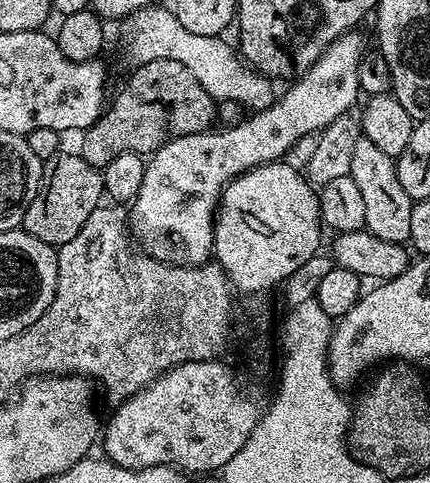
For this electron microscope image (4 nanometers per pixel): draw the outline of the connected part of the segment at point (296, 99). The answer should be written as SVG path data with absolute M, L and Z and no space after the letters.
M352 29L347 34L341 34L323 52L320 60L316 60L316 64L312 64L312 68L308 68L308 72L304 72L301 78L291 81L287 85L290 87L283 94L281 91L266 110L251 113L246 116L250 118L243 117L227 125L224 128L227 130L214 128L209 132L173 138L149 155L144 184L140 184L140 192L132 203L133 233L143 234L146 238L162 238L165 234L171 234L182 245L187 263L201 264L207 261L214 253L214 220L218 212L218 202L222 199L222 189L232 179L240 177L245 170L254 170L269 162L285 159L286 153L289 155L301 138L321 132L337 117L349 115L354 110L353 106L359 105L358 69L360 60L366 55L368 43L365 36L358 33L357 29Z

